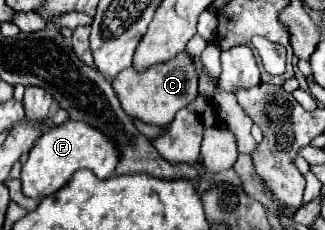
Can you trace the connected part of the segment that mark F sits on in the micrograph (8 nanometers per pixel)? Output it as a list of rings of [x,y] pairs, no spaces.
[[[65,121],[59,127],[51,127],[35,141],[33,149],[29,151],[29,159],[23,163],[21,191],[25,197],[45,199],[47,195],[59,191],[79,169],[89,169],[99,179],[107,179],[115,171],[117,155],[119,151],[115,145],[111,145],[111,141],[107,141],[99,129],[91,129],[89,125],[75,121]]]

